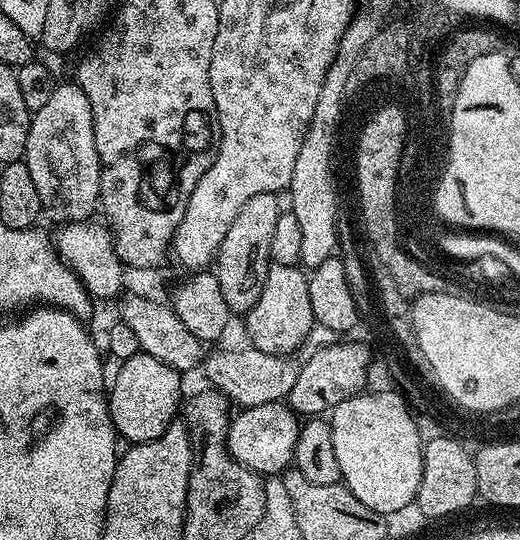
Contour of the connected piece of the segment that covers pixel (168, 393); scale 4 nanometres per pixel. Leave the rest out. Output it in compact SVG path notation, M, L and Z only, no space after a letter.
M146 354L135 355L119 364L116 376L111 376L107 388L108 412L112 425L121 440L128 439L129 444L154 441L166 433L166 429L177 418L182 407L180 399L181 372L170 365L158 361L158 357Z

